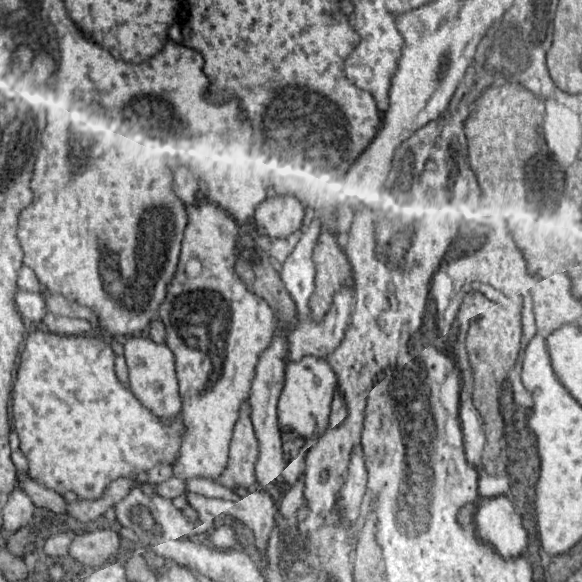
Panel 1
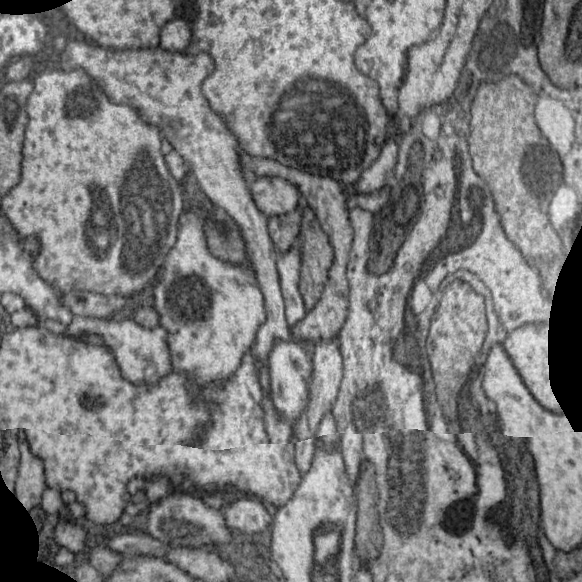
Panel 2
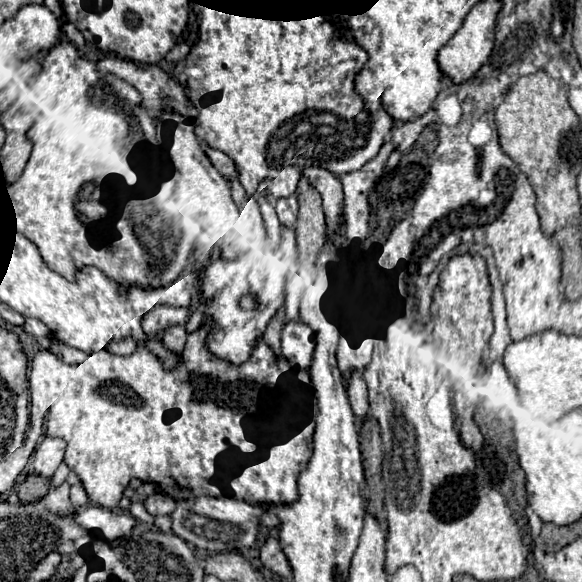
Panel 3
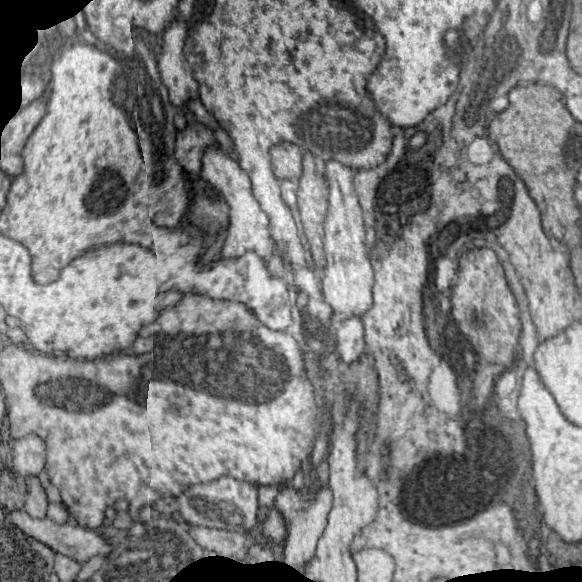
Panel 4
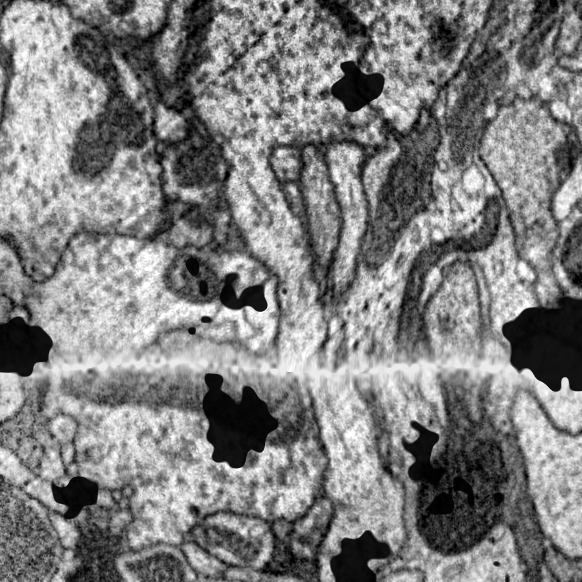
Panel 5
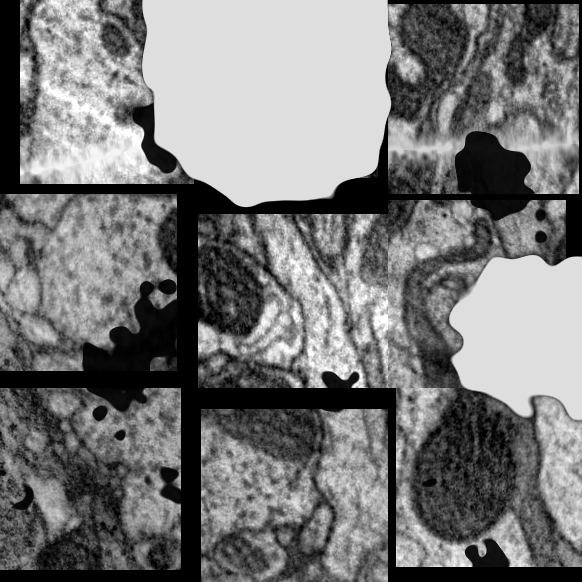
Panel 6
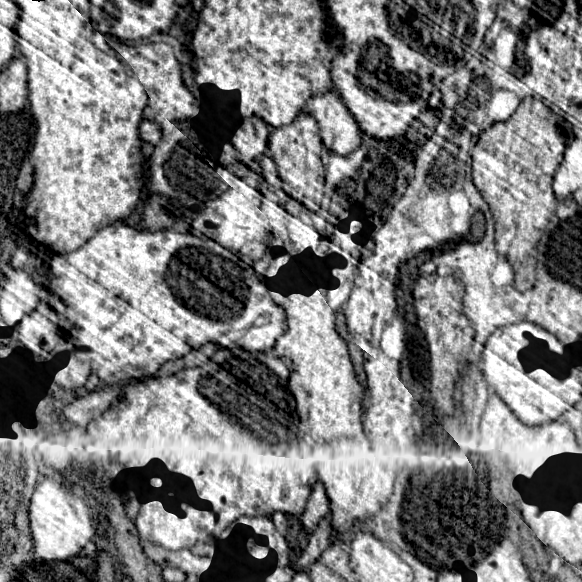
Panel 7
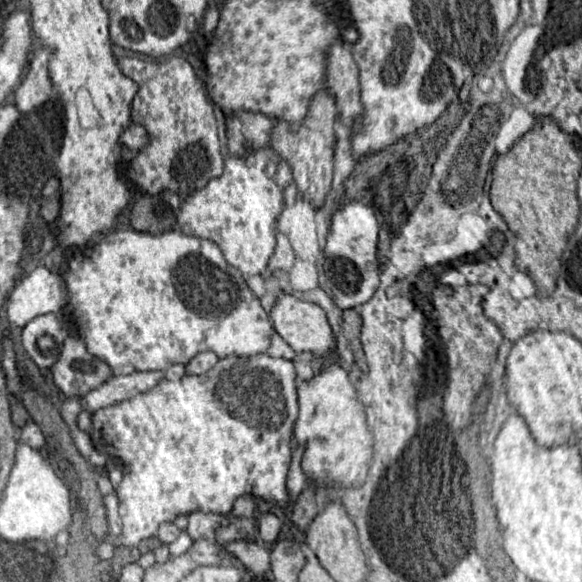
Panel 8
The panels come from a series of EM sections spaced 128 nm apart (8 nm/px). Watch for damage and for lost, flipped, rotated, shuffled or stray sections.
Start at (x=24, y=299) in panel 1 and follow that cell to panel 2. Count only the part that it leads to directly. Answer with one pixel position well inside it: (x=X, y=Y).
(x=12, y=303)

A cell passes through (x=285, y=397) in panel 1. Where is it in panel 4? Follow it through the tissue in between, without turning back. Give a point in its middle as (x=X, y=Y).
(x=108, y=295)

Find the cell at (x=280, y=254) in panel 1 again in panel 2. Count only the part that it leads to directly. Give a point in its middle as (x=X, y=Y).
(x=282, y=231)

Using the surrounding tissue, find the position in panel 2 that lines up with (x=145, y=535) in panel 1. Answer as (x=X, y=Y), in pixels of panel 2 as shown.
(x=153, y=529)

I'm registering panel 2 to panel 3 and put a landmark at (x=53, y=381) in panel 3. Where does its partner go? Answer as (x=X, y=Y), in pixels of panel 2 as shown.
(x=18, y=364)

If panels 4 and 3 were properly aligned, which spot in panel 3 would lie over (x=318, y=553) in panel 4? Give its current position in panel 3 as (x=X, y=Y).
(x=345, y=575)

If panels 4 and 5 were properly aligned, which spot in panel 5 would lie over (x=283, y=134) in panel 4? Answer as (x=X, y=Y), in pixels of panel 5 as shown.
(x=286, y=146)

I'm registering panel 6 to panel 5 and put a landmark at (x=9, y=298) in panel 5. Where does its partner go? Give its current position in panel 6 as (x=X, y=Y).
(x=10, y=265)

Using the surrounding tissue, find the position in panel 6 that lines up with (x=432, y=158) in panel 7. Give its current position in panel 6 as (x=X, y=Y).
(x=446, y=173)

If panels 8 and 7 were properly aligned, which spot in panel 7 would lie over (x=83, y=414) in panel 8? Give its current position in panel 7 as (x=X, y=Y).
(x=85, y=422)

